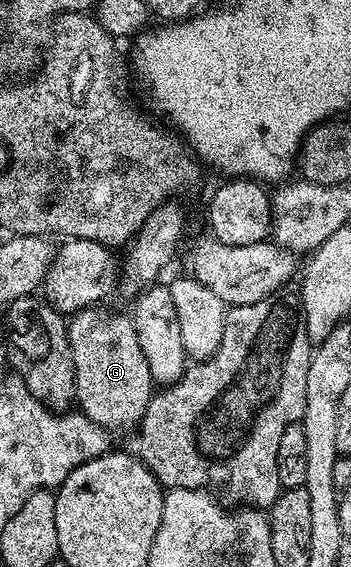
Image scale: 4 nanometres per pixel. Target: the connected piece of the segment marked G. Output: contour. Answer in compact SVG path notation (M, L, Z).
M89 308L75 313L69 319L70 347L74 356L74 397L76 406L81 413L86 415L98 426L108 431L117 430L133 431L146 415L146 409L151 398L156 393L156 383L152 372L148 372L148 360L144 360L144 348L140 348L140 336L136 336L134 319L129 313L109 314L102 308Z

